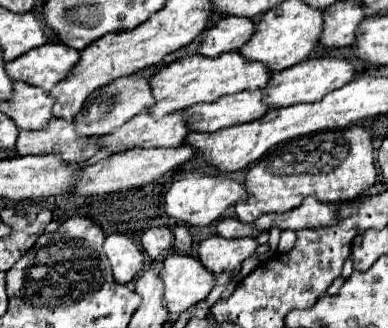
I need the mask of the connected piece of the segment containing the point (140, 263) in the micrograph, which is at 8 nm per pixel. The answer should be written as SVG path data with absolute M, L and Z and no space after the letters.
M108 235L104 243L104 253L112 265L114 279L122 285L136 279L144 269L144 255L140 247L126 235Z

